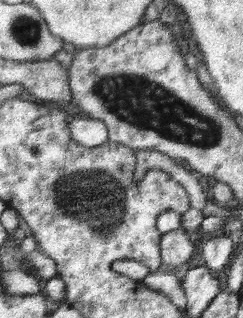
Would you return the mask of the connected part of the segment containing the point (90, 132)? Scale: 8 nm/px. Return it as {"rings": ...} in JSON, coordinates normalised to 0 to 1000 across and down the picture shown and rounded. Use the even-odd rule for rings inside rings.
{"rings":[[[292,349],[280,362],[280,406],[288,425],[329,456],[395,462],[444,443],[444,406],[428,384],[354,368],[342,358]]]}

